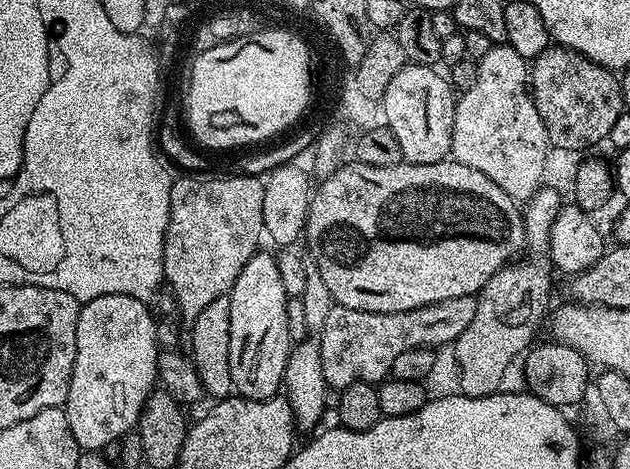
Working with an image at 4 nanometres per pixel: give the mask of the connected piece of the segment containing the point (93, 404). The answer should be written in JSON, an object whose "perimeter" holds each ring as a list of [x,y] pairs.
{"perimeter":[[[120,294],[97,296],[97,300],[89,300],[80,305],[79,315],[77,316],[77,352],[75,353],[75,363],[73,364],[71,383],[69,384],[69,392],[67,393],[67,401],[65,403],[69,428],[73,432],[73,440],[77,440],[80,451],[106,451],[106,446],[110,442],[118,443],[124,435],[132,433],[138,427],[139,417],[143,414],[143,407],[146,406],[147,399],[150,398],[152,390],[156,389],[157,379],[159,378],[161,343],[159,343],[158,336],[155,335],[155,318],[151,315],[151,308],[148,303],[137,300],[133,296],[121,296]]]}

